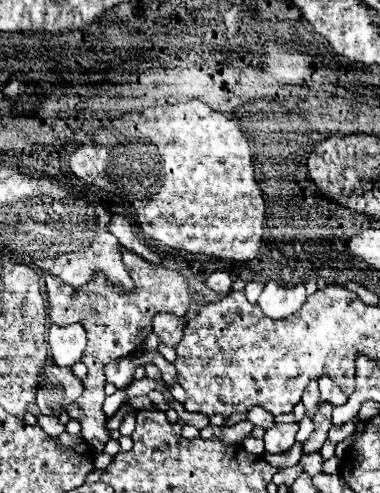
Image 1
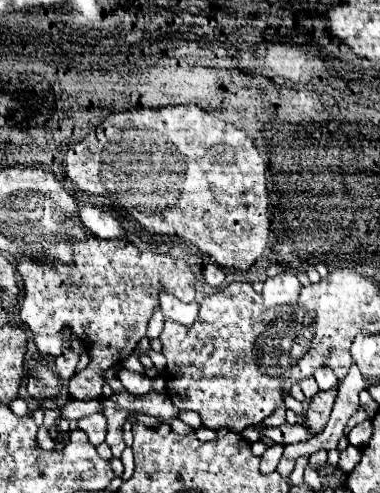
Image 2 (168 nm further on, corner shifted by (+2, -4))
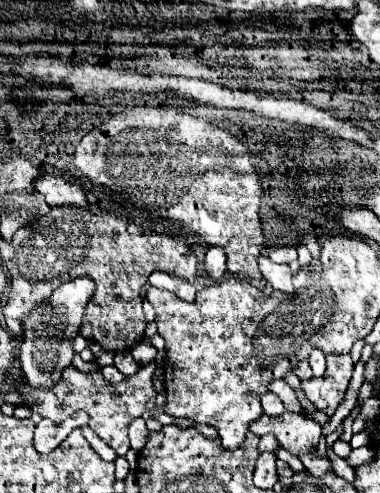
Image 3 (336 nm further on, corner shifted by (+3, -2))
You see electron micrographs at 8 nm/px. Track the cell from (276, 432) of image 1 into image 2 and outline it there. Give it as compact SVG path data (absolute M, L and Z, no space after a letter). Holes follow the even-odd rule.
M275 444L275 446L267 448L267 452L261 456L261 466L259 466L261 472L263 472L263 474L271 474L271 472L275 472L281 454L283 454L283 446L281 446L281 444Z

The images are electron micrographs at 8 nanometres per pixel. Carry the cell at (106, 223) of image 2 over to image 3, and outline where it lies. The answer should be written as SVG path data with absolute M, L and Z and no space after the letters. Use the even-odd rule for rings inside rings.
M44 174L40 180L34 182L34 188L44 194L46 202L50 206L78 206L78 208L88 208L86 192L80 186L76 186L76 184L64 182L64 178L60 178L60 176Z

